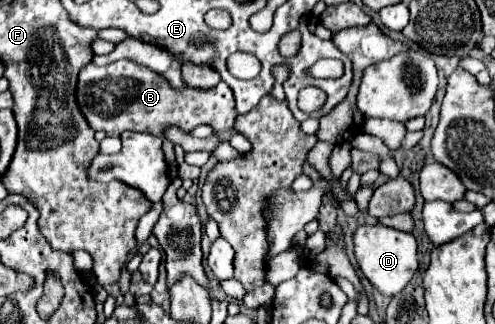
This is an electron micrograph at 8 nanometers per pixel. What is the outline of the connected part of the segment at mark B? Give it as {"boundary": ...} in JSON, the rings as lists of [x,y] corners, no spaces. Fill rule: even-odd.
{"boundary":[[[120,59],[104,67],[88,63],[78,79],[78,103],[94,131],[104,131],[114,137],[126,129],[162,137],[162,129],[166,125],[178,125],[184,131],[192,131],[200,123],[208,123],[216,133],[224,133],[234,129],[238,115],[234,109],[234,95],[224,81],[208,91],[190,87],[176,91],[166,83],[166,79],[130,59]]]}

